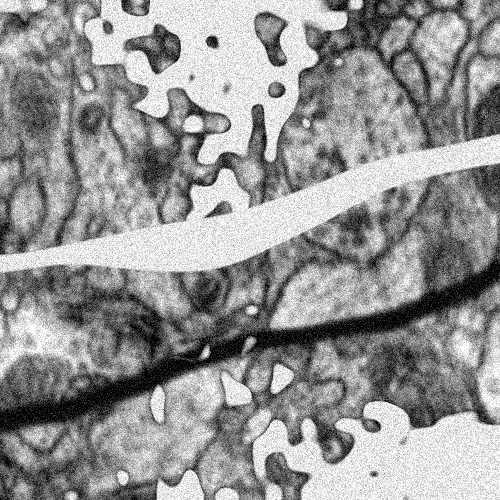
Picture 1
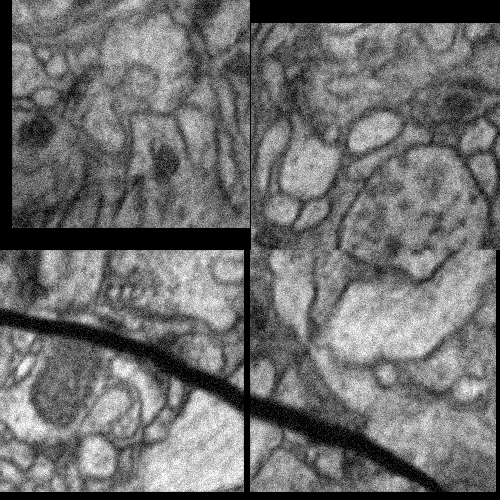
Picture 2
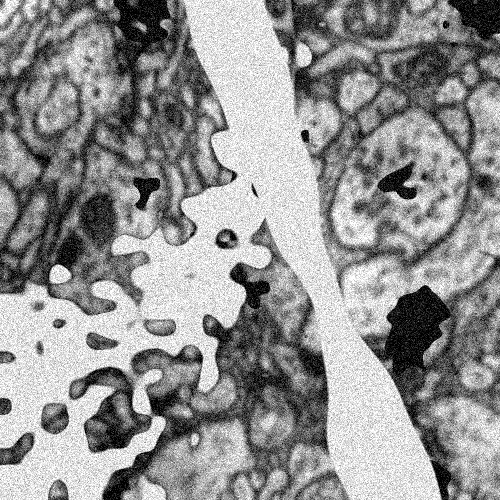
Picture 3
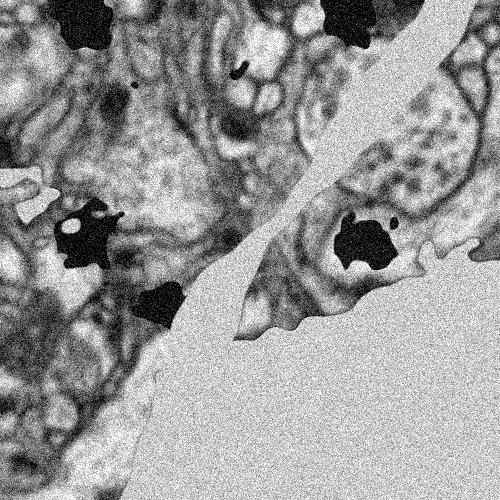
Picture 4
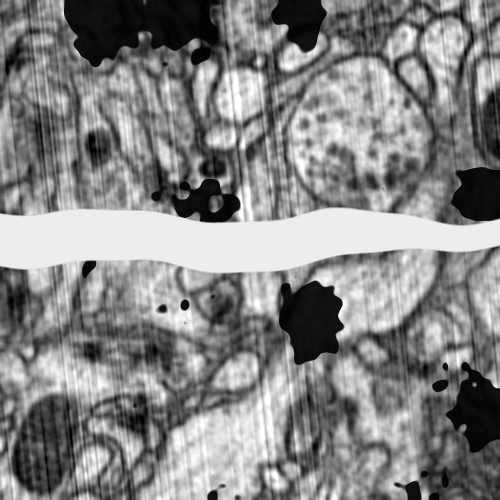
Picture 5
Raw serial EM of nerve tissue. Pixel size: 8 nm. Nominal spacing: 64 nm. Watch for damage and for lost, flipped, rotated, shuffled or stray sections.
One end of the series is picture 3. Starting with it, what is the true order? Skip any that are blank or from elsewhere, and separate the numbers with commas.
3, 4, 2, 5, 1

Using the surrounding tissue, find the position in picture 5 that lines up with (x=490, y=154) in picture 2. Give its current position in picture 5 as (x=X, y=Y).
(x=416, y=55)

